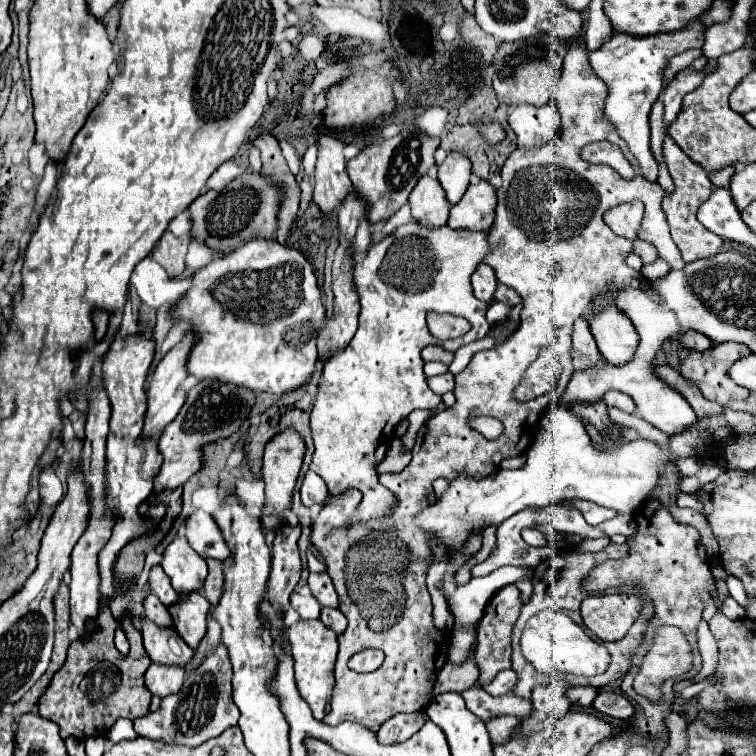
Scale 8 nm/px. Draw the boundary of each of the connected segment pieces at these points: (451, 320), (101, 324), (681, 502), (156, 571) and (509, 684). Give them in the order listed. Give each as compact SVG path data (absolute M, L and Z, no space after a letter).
M432 311L427 312L427 326L431 328L431 334L437 340L459 338L471 328L471 324L465 318L457 318L451 314L435 314Z
M97 310L97 312L95 312L93 322L95 322L95 338L97 338L97 340L99 340L99 338L103 338L105 330L107 330L107 320L109 320L109 316L107 316L105 312L101 312L101 310Z
M697 492L690 494L681 493L677 498L677 505L684 508L694 509L699 513L703 512L703 504L699 500L699 494Z
M153 566L149 570L149 588L151 588L153 594L157 594L157 598L165 606L169 606L169 604L173 604L177 600L177 592L171 588L171 582L167 580L167 574L159 566Z
M503 670L495 676L495 680L491 684L487 684L485 690L491 696L507 696L507 694L513 694L513 688L517 686L517 680L519 680L519 676L513 670Z

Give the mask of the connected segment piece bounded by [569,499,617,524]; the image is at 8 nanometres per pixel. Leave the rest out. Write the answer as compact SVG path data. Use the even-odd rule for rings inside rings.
M573 500L569 502L569 505L580 510L589 524L601 524L601 522L605 522L617 514L617 510L603 508L603 506L597 506L597 504L587 500Z

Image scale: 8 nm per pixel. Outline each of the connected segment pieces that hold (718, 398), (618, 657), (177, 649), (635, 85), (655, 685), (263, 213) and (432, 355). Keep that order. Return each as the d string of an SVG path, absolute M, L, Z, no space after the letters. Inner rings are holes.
M723 342L723 344L713 346L713 348L707 350L707 352L695 352L695 350L691 350L691 352L687 354L687 358L683 360L683 366L681 366L683 372L681 372L681 374L683 374L687 380L691 380L691 382L701 390L701 394L703 394L707 400L715 400L715 402L719 402L719 404L727 404L729 400L745 400L745 398L749 396L747 388L737 386L737 384L727 376L727 368L729 368L735 360L739 360L739 358L743 358L743 356L747 356L747 354L751 354L749 348L743 346L743 344L737 344L737 342Z
M639 616L631 630L627 632L627 636L619 642L603 642L603 646L609 650L611 654L611 666L601 674L601 676L595 676L591 680L593 686L607 686L609 682L613 680L619 680L627 670L629 670L629 664L631 664L631 656L635 652L635 648L643 642L643 634L645 634L645 628L647 628L647 616Z
M145 618L141 620L141 634L151 662L185 666L193 656L193 650L187 648L187 642L175 632L173 626L157 626Z
M699 18L691 22L691 26L683 28L681 32L671 32L671 34L633 38L633 36L623 36L619 32L613 32L609 42L605 42L599 50L589 54L589 64L593 72L609 88L609 94L605 100L605 116L615 126L617 134L627 142L631 154L639 162L643 178L647 178L649 182L657 182L657 160L649 146L649 138L651 138L649 112L663 90L663 84L661 84L663 68L667 66L669 58L673 58L675 54L681 54L689 48L701 48L703 34L705 30L699 24Z
M675 626L657 628L653 645L643 660L633 688L649 700L659 700L659 686L665 680L677 678L691 666L691 646L683 632Z
M247 170L245 176L235 178L221 192L215 194L215 190L207 190L187 208L191 216L191 238L215 250L217 256L231 254L247 240L275 240L273 234L277 230L277 214L281 202L283 188L279 184L271 182L271 178L261 172Z
M427 346L423 348L423 360L429 362L429 360L437 360L437 362L443 362L443 364L451 364L453 362L453 352L441 348L441 346Z

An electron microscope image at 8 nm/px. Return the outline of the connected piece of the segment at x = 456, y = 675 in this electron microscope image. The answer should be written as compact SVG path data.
M471 648L471 654L467 656L465 662L461 664L445 664L443 670L439 672L437 676L437 682L435 682L435 696L443 694L443 692L463 692L467 688L471 688L475 684L475 680L479 678L479 668L473 660L473 654L475 654L475 648Z

